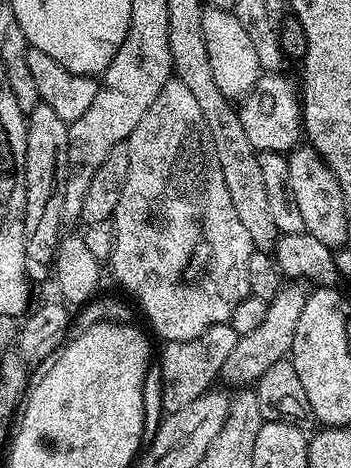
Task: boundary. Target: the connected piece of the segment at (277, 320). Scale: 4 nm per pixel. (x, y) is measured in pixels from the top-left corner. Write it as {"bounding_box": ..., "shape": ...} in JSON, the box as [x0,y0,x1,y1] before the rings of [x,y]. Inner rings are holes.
{"bounding_box":[220,280,309,388],"shape":[[[293,280],[288,284],[282,285],[278,292],[269,303],[263,321],[252,332],[240,335],[235,348],[231,351],[231,356],[227,356],[221,369],[220,381],[226,387],[237,386],[236,388],[252,387],[271,368],[271,364],[279,364],[286,361],[293,353],[295,344],[295,328],[299,324],[299,316],[303,313],[303,304],[307,304],[309,294],[306,287],[300,281]]]}

